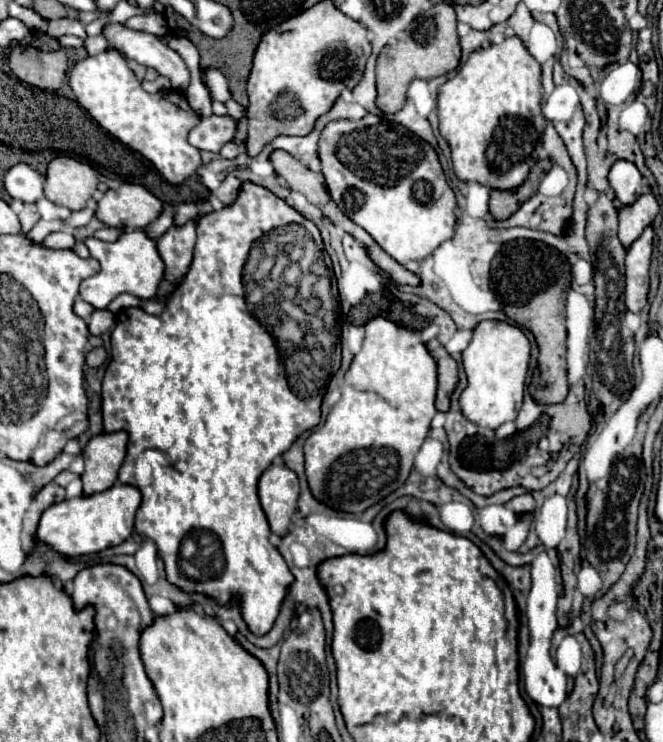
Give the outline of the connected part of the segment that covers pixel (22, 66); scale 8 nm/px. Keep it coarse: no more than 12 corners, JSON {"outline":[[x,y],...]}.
{"outline":[[64,52],[40,54],[26,62],[10,58],[20,82],[58,90],[68,70]]}

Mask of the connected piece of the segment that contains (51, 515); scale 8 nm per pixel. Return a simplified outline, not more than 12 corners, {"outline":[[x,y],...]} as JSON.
{"outline":[[138,488],[50,506],[34,538],[66,558],[132,536]]}

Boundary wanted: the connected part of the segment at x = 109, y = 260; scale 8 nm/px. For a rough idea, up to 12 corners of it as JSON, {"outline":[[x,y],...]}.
{"outline":[[142,230],[88,238],[102,266],[80,284],[96,310],[122,292],[152,298],[164,266]]}

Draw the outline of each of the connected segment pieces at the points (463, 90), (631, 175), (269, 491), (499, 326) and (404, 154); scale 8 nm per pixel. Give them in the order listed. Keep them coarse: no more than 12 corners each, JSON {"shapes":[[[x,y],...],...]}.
{"shapes":[[[518,36],[438,88],[462,182],[524,184],[546,120]],[[618,160],[608,180],[622,206],[646,192],[632,162]],[[280,464],[258,482],[270,530],[282,538],[298,502],[298,478]],[[484,320],[462,352],[462,414],[484,428],[518,416],[530,342]],[[374,114],[318,144],[332,200],[398,264],[452,238],[438,156]]]}

